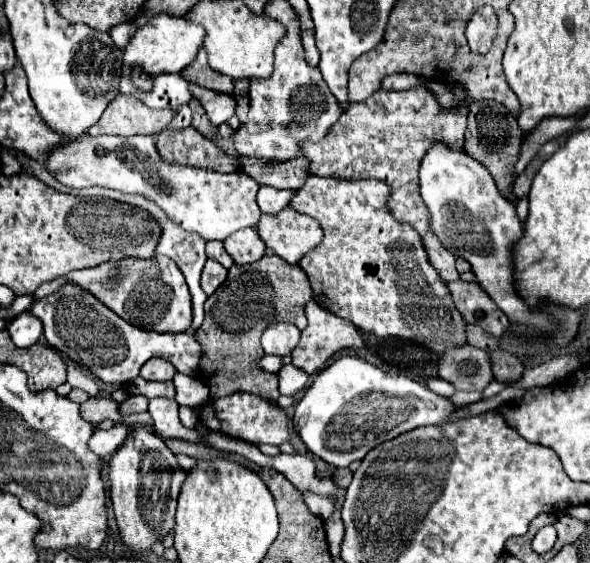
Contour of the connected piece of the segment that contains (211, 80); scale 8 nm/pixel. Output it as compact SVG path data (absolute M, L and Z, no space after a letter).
M201 49L197 53L197 59L193 61L193 65L185 67L185 71L181 71L181 75L191 81L191 83L197 83L201 87L207 87L207 89L213 89L213 91L225 91L225 93L233 93L233 79L213 71L209 65L207 65L207 57L205 57L205 51Z

